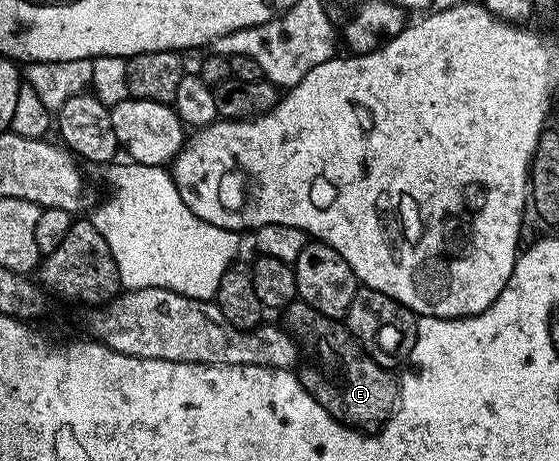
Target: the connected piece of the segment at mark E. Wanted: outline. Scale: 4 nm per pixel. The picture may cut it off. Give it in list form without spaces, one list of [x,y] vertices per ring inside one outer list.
[[[300,299],[286,305],[283,316],[283,328],[299,350],[303,387],[335,420],[350,427],[377,427],[393,416],[399,400],[398,378],[367,356],[338,318],[323,315]]]

